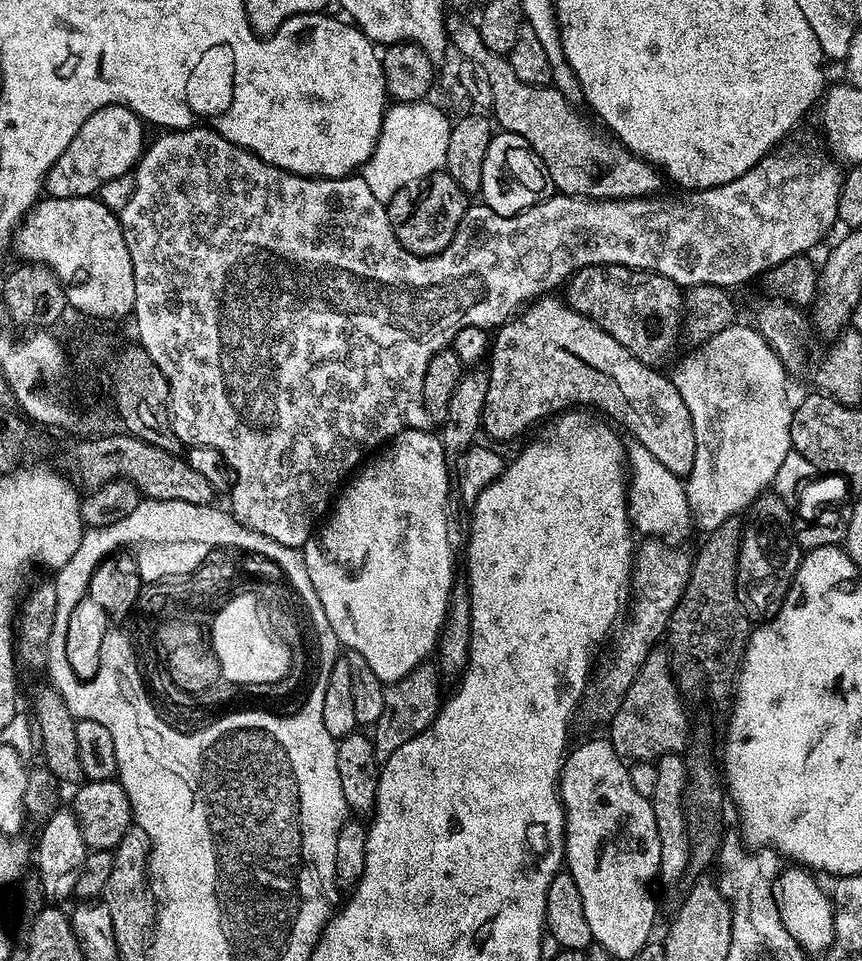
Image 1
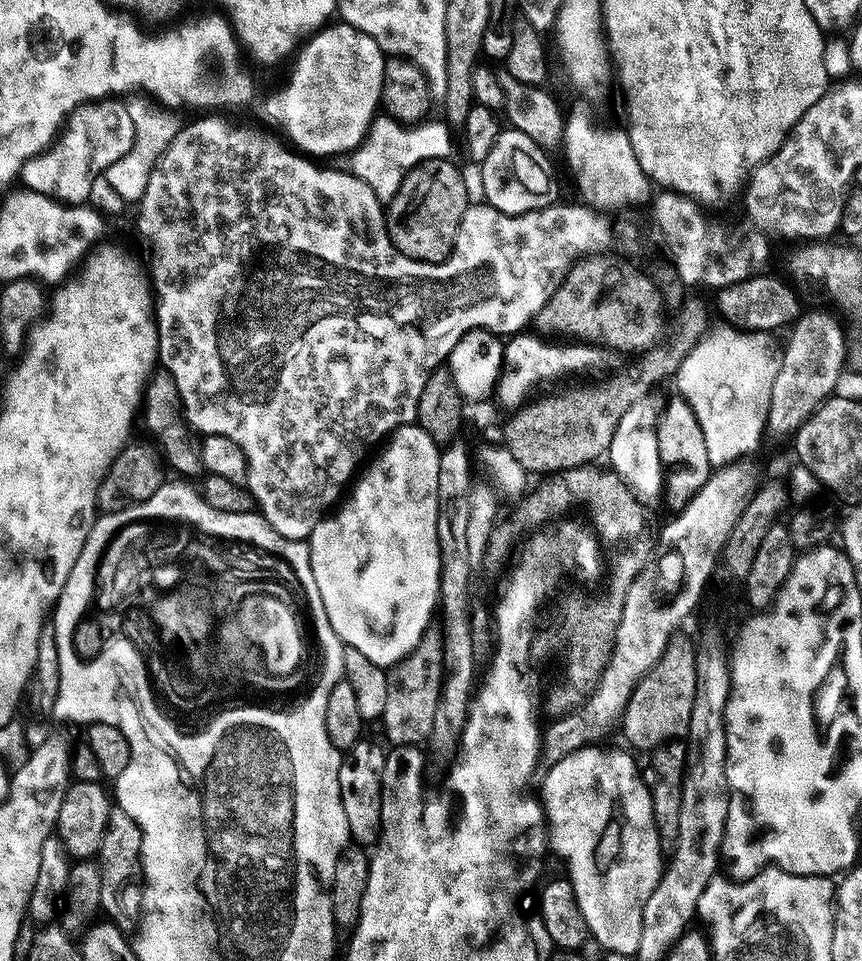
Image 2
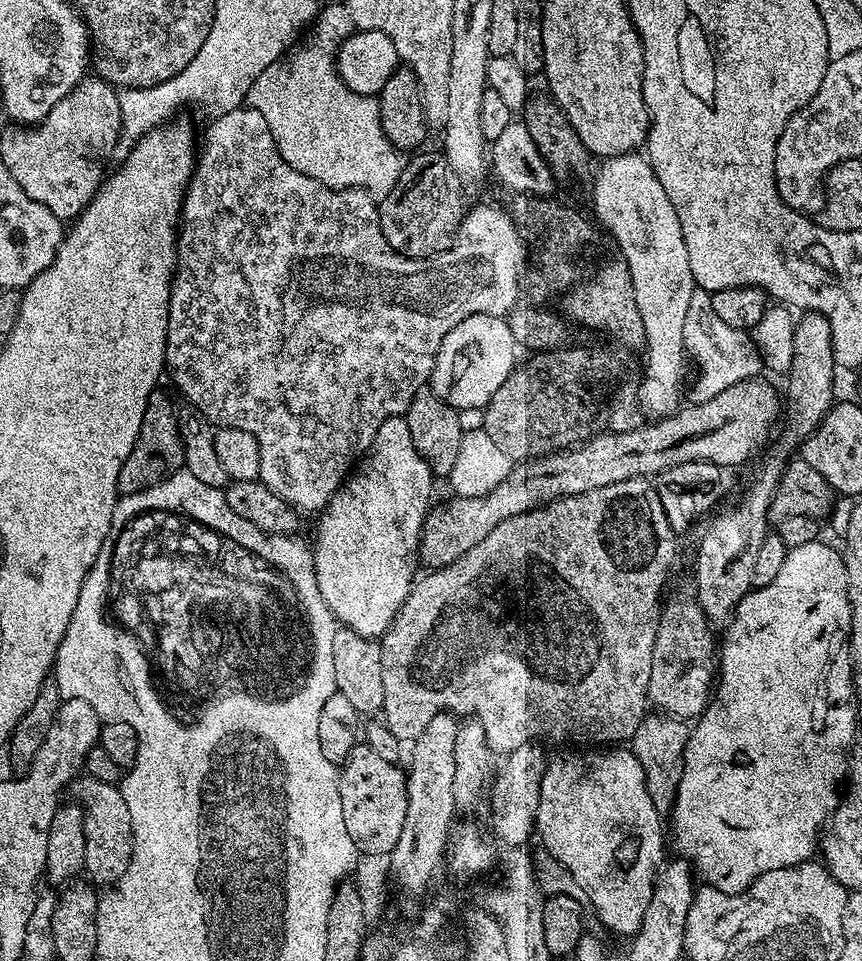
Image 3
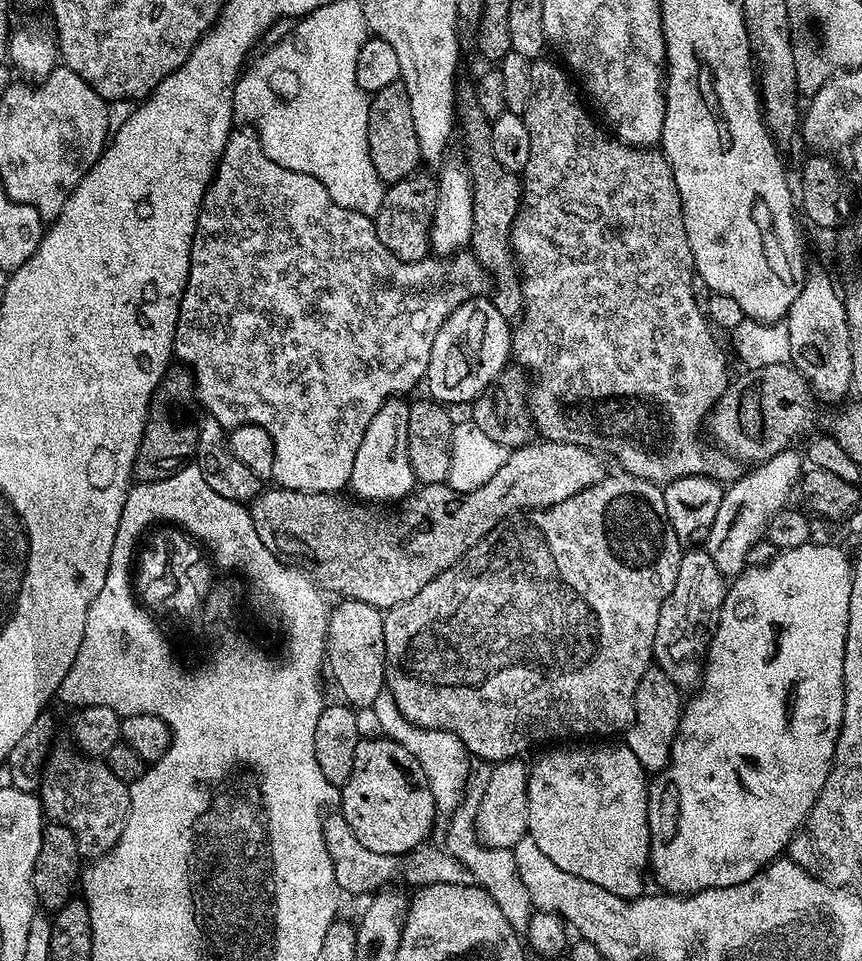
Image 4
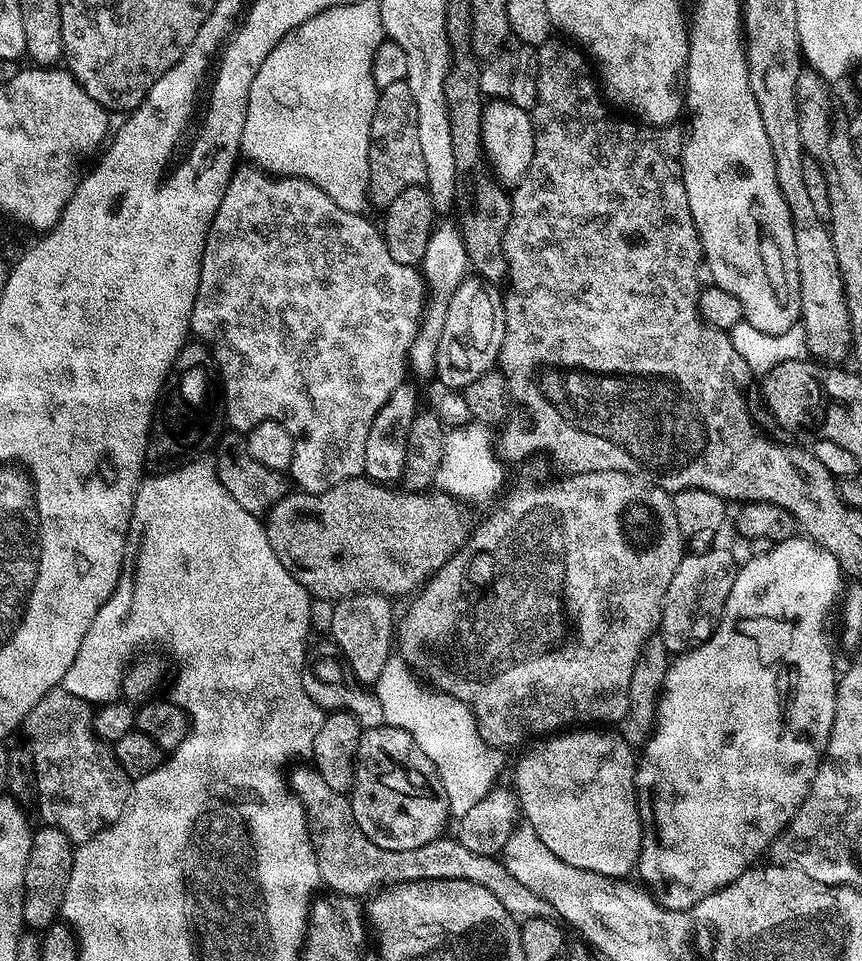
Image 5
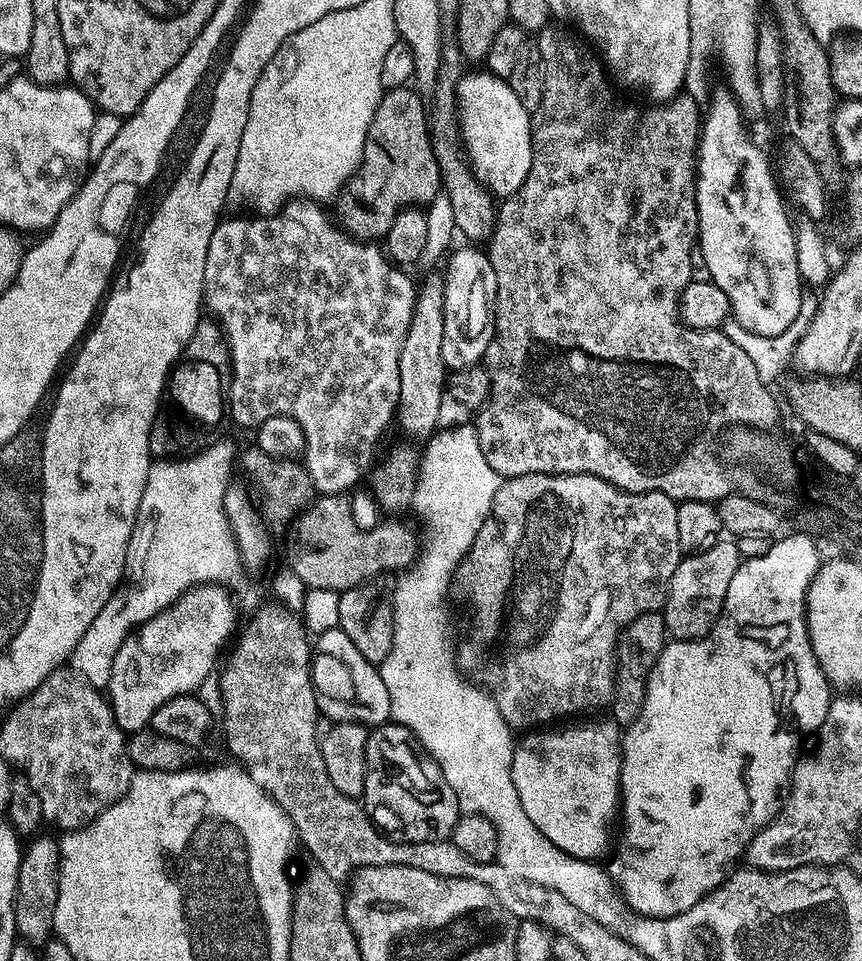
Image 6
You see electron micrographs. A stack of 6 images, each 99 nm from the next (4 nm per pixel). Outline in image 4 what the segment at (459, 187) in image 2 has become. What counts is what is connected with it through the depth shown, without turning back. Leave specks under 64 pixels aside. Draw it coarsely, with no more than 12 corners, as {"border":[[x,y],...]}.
{"border":[[437,177],[387,185],[374,217],[382,246],[411,264],[429,255]]}

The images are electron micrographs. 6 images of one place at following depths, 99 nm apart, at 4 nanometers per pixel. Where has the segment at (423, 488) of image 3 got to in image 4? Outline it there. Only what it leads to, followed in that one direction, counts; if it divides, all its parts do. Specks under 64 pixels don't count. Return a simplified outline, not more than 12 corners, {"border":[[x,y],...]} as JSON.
{"border":[[409,401],[370,418],[351,491],[403,501],[418,481],[408,449]]}

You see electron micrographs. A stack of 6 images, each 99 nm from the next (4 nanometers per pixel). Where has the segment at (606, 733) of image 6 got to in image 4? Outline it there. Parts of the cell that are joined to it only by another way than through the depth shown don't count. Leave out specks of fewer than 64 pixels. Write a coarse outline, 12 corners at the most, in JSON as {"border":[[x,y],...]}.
{"border":[[627,743],[552,748],[528,835],[623,900],[645,891],[649,777]]}

